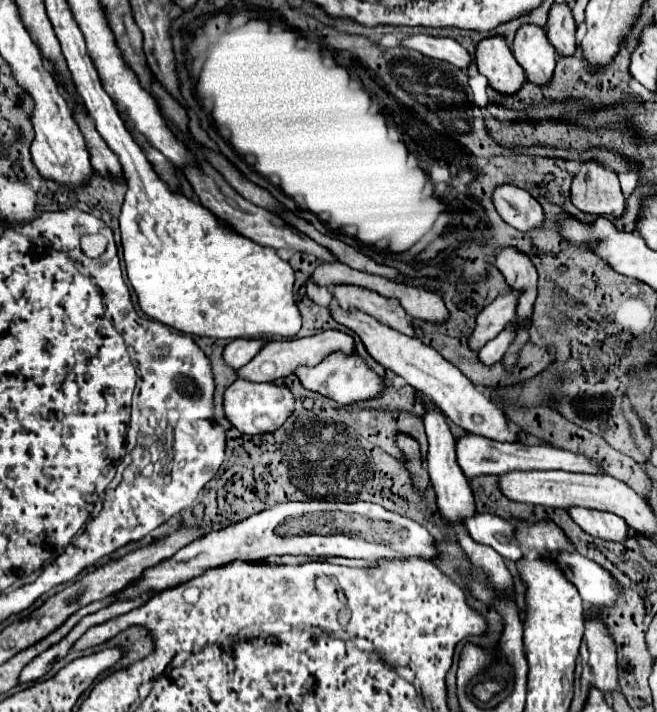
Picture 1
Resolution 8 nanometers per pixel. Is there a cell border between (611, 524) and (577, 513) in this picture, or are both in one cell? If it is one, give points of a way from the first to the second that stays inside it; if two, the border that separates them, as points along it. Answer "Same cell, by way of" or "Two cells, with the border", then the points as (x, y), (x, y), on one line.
Same cell, by way of (610, 531)

